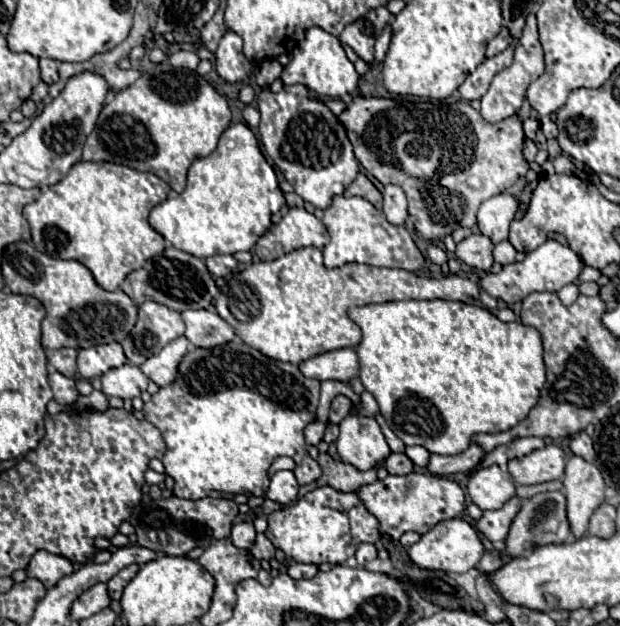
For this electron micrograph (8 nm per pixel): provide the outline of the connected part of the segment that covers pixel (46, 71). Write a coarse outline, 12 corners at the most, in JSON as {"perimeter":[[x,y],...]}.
{"perimeter":[[41,58],[41,80],[53,84],[59,80],[57,62]]}

